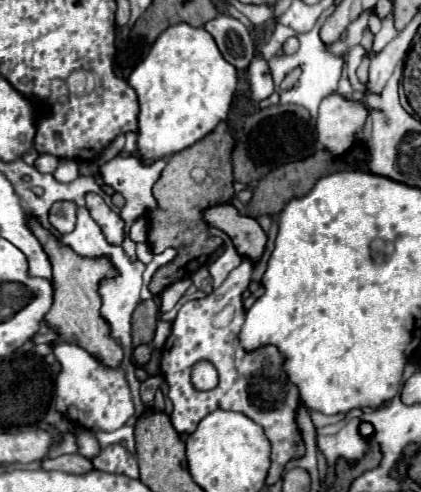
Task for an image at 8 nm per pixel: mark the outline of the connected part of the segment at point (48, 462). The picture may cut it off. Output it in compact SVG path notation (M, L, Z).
M73 453L73 455L59 455L55 459L43 459L41 461L41 467L45 471L51 471L51 469L57 469L57 471L65 471L65 473L87 473L93 469L91 461L79 453Z

